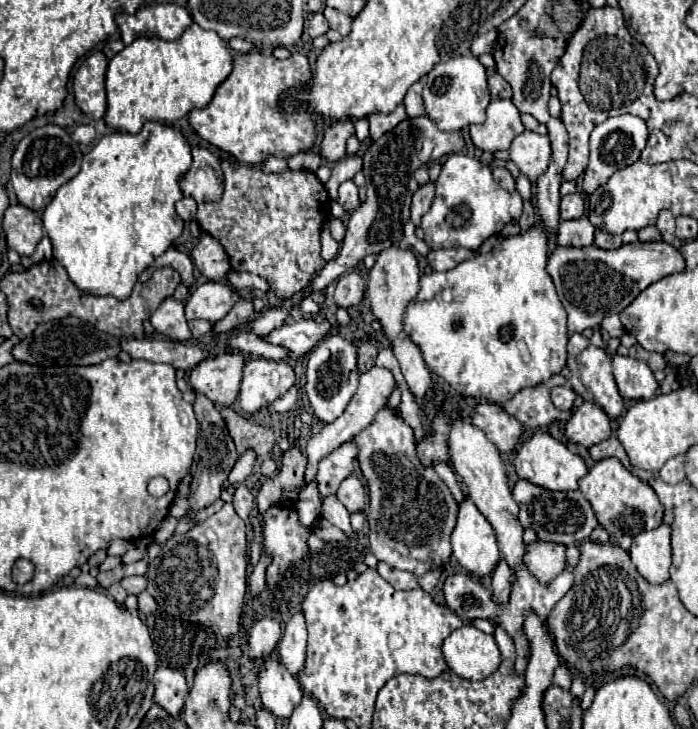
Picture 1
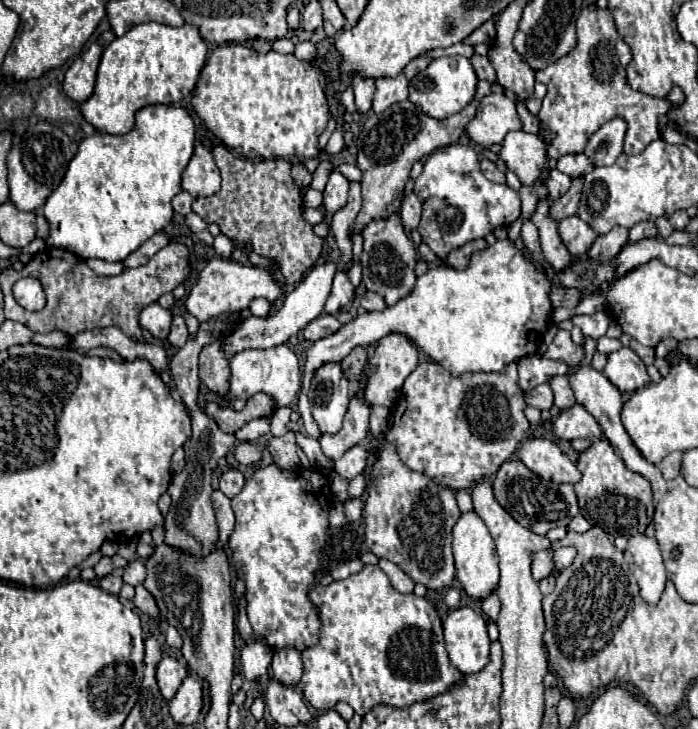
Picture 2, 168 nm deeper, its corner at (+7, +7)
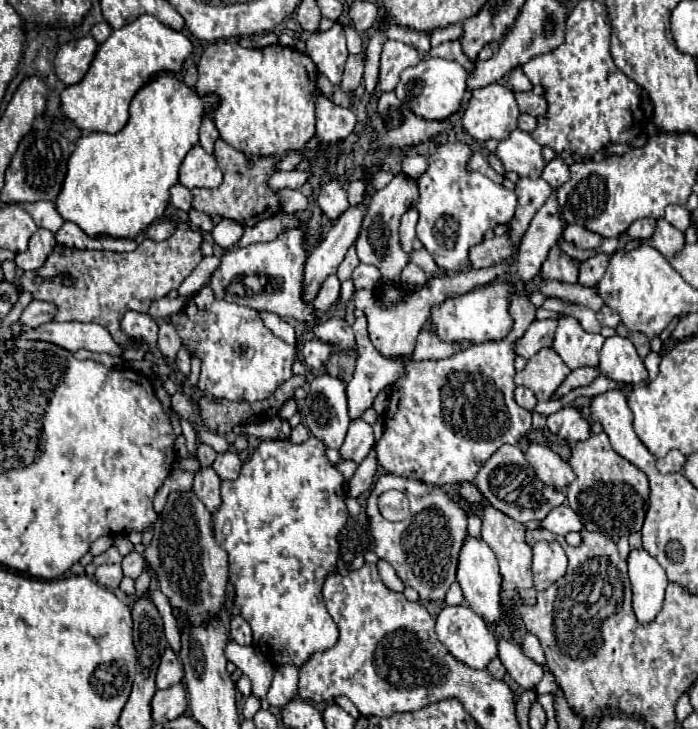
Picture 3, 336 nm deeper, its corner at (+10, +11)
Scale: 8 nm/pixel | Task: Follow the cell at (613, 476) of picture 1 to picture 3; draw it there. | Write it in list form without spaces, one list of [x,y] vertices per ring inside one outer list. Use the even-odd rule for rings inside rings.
[[[604,432],[578,442],[572,448],[568,464],[576,474],[576,480],[566,490],[568,504],[580,516],[586,530],[618,540],[620,536],[628,536],[642,528],[650,494],[648,478],[642,470],[612,450]]]

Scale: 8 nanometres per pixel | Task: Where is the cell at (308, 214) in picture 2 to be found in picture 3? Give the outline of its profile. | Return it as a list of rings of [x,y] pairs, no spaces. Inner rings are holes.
[[[282,188],[278,192],[278,198],[280,198],[280,204],[282,204],[282,210],[288,212],[288,214],[294,214],[294,212],[304,210],[308,206],[308,200],[306,200],[306,196],[300,190]]]

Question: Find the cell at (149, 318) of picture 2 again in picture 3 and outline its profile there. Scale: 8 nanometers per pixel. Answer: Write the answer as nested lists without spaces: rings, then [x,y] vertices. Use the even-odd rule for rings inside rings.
[[[132,310],[126,312],[120,322],[120,330],[134,342],[146,342],[148,346],[156,344],[158,324],[148,314],[140,314],[140,312],[132,312]]]

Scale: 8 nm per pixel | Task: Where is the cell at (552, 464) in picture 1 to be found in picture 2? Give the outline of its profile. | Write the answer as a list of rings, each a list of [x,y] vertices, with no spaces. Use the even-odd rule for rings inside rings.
[[[531,438],[519,446],[519,460],[537,476],[553,480],[557,484],[575,484],[581,480],[577,466],[559,450],[559,446],[547,438]]]

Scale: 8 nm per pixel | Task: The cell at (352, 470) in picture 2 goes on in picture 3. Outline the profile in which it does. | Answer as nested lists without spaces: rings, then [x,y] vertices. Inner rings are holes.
[[[354,418],[350,422],[346,440],[340,448],[340,454],[344,460],[356,460],[358,464],[366,458],[366,454],[370,452],[370,448],[374,446],[374,436],[372,436],[372,426],[366,424],[362,418]]]

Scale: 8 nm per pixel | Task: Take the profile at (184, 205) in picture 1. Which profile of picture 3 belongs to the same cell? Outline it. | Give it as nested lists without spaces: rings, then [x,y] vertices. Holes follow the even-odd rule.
[[[176,184],[176,186],[170,188],[170,202],[172,202],[176,208],[188,212],[188,210],[192,208],[192,194],[190,194],[190,190],[188,190],[186,186]]]

